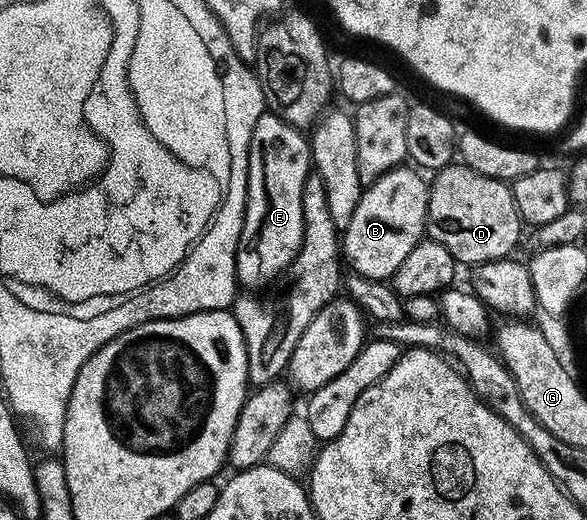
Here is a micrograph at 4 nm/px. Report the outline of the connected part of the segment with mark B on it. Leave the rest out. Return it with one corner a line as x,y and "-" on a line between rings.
399,167
379,177
373,185
363,192
360,207
356,207
356,215
352,215
352,223
344,231
344,257
355,274
369,280
389,282
396,271
400,271
400,263
412,255
412,251
427,236
426,215
430,202
430,185
417,168

